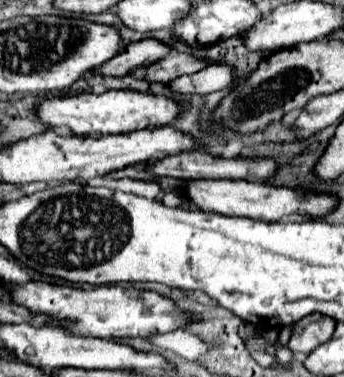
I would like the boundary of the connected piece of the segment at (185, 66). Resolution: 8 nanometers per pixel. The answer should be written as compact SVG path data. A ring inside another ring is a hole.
M174 52L170 56L166 56L164 60L150 64L146 68L144 78L148 82L164 82L164 84L168 84L168 82L176 80L178 76L198 72L208 64L212 64L212 62L206 60L206 58L196 58L194 54L186 54L186 52Z

